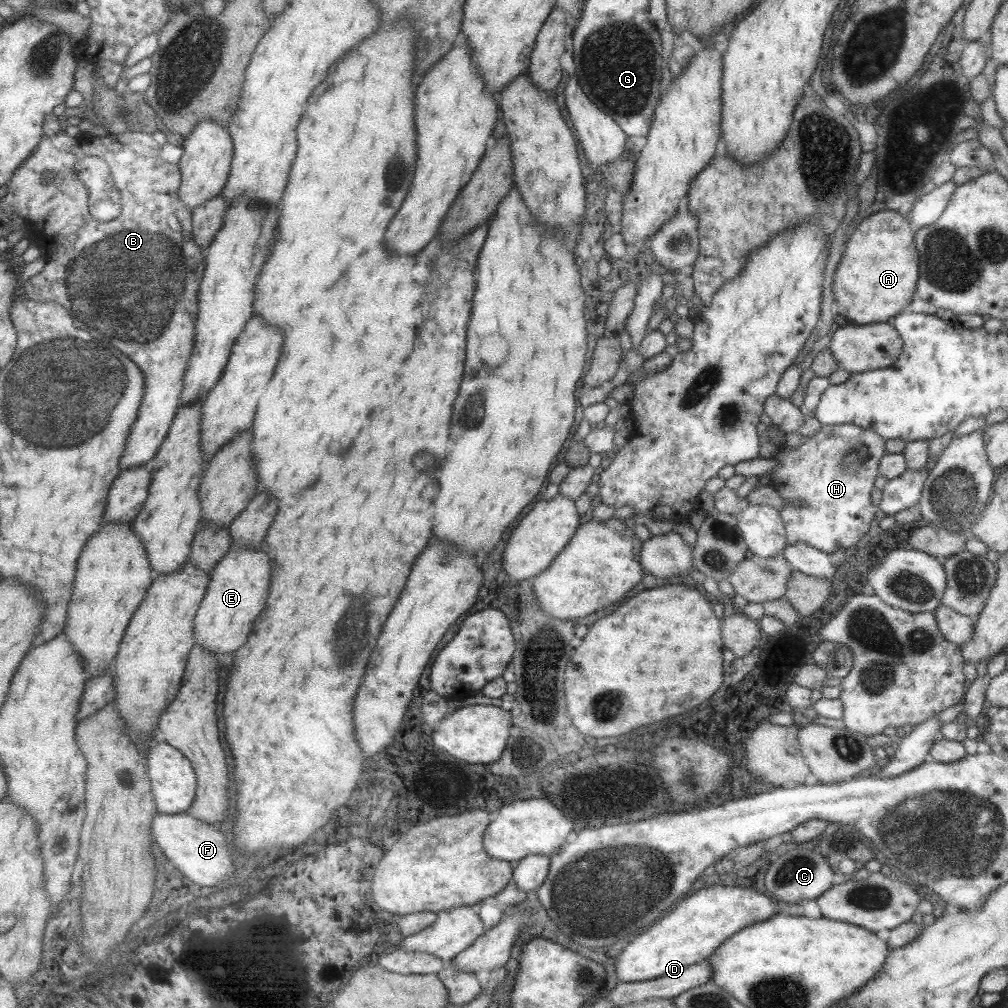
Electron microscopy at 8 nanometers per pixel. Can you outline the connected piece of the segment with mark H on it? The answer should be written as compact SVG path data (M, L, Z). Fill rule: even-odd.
M853 424L821 425L815 434L803 438L801 446L789 448L786 444L776 450L772 459L777 463L769 474L773 490L779 498L783 498L783 508L778 511L784 524L787 545L803 541L824 553L840 553L854 547L863 538L871 520L878 518L877 507L871 504L870 494L879 460L886 453L885 442L875 432Z

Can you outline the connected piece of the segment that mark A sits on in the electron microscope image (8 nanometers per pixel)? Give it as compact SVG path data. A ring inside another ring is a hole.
M885 209L865 215L848 236L845 252L833 278L833 300L837 304L835 314L841 314L857 325L886 322L901 310L906 310L913 296L918 279L918 252L915 250L914 233L910 230L908 216Z

